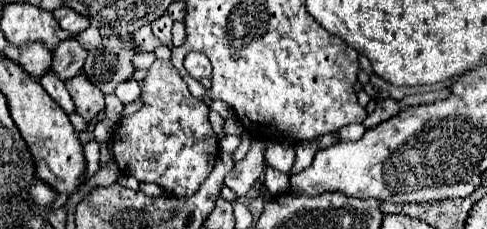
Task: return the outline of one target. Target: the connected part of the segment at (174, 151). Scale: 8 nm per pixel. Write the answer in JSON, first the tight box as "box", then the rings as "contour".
{"box":[113,59,219,198],"contour":[[[157,59],[150,67],[141,87],[141,100],[143,105],[133,116],[123,118],[117,124],[117,130],[113,134],[113,158],[119,166],[119,170],[127,176],[137,178],[139,182],[153,182],[159,184],[167,196],[183,198],[193,196],[201,182],[211,174],[215,158],[219,154],[219,138],[213,136],[211,124],[209,124],[209,106],[193,98],[187,90],[187,84],[179,76],[179,72],[170,60]]]}

